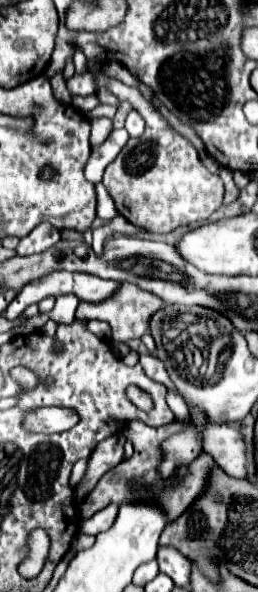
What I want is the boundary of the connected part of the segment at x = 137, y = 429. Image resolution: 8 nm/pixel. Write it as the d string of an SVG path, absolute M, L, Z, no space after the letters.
M131 422L125 428L125 434L127 434L127 440L135 448L133 458L123 460L119 466L115 466L107 474L103 474L103 478L97 482L93 492L89 492L89 496L79 506L79 518L85 520L85 518L93 516L97 510L105 508L109 502L121 504L121 502L131 502L131 500L155 500L155 502L159 502L165 508L165 512L169 516L169 522L179 518L185 512L185 508L203 492L207 476L209 476L209 470L211 470L211 466L215 466L213 458L203 452L195 462L191 462L187 468L183 468L177 474L175 480L161 480L157 476L157 466L161 462L161 448L159 448L159 444L167 436L171 436L171 434L175 434L179 430L181 430L181 422L165 424L161 428L151 428L151 426L143 424L143 422Z

